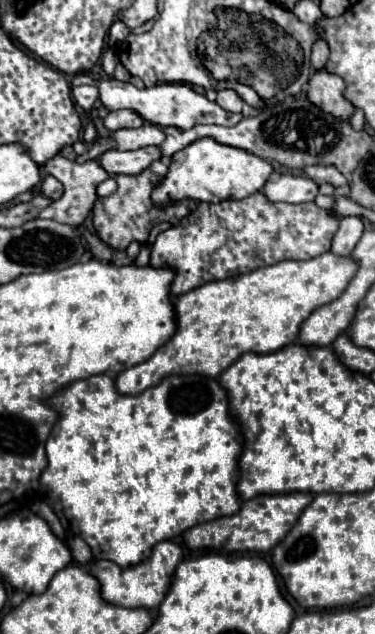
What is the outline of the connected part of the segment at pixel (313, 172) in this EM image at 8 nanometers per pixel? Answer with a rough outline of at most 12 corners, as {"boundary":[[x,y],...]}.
{"boundary":[[304,167],[304,173],[318,185],[348,185],[348,179],[336,167]]}

